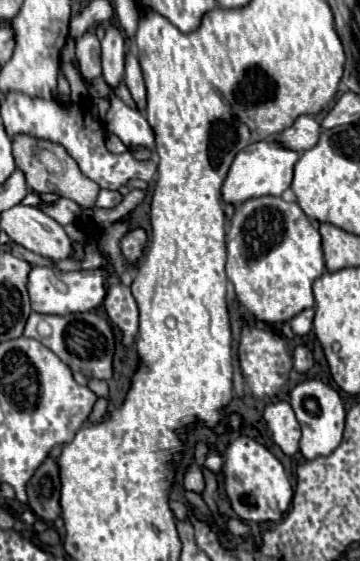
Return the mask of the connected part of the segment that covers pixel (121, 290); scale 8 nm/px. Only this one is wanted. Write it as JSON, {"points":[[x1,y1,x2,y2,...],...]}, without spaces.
{"points":[[110,284,104,308,110,322,122,332,122,344,132,346,138,334,138,306,130,288,124,284]]}

